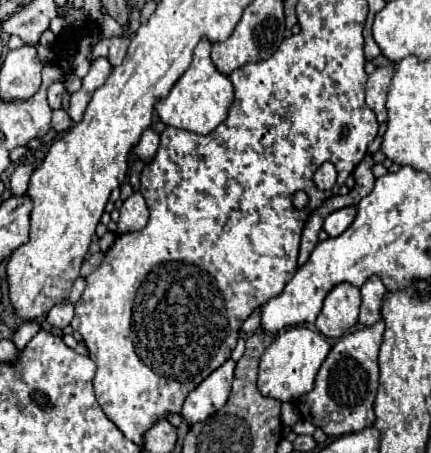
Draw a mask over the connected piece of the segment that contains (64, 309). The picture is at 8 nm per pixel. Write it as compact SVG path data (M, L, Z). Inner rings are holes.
M63 300L49 310L47 320L49 320L49 324L53 324L57 328L65 328L65 326L71 324L73 314L75 314L75 306L71 304L71 300Z

